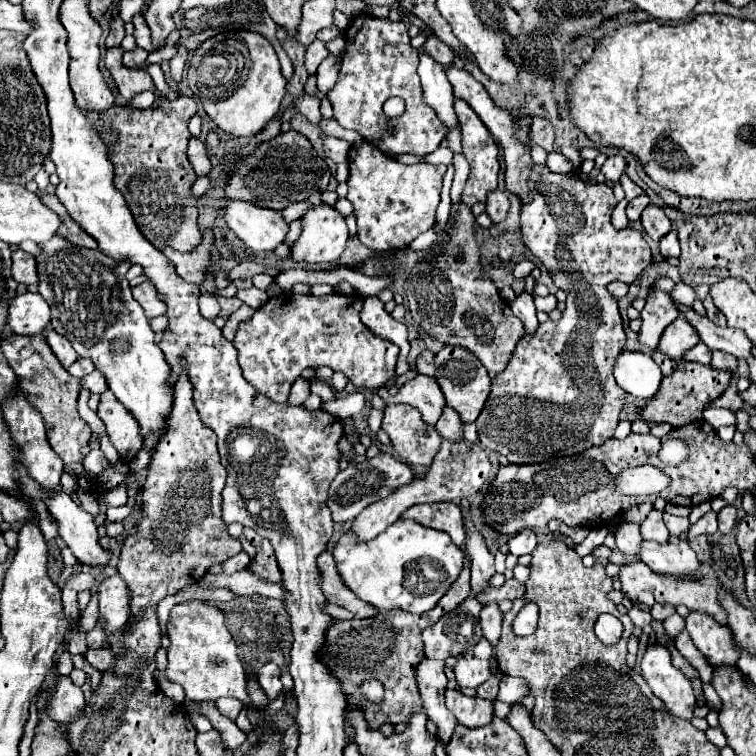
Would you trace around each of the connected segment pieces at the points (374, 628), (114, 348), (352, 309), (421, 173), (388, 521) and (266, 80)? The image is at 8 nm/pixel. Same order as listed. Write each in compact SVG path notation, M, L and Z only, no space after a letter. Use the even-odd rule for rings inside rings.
M466 557L460 577L452 583L452 589L448 589L448 593L440 599L440 605L436 605L436 609L432 609L432 621L430 621L430 613L414 615L414 613L404 613L404 611L392 609L388 613L382 613L382 617L376 615L376 617L368 617L368 619L334 621L330 625L330 629L326 631L324 645L320 647L316 657L342 683L342 691L348 701L344 719L346 719L346 737L350 741L354 739L354 729L348 725L348 713L352 713L354 707L360 707L370 731L378 731L380 725L384 725L384 723L398 725L402 721L408 721L408 717L412 713L422 711L420 689L418 689L416 677L414 677L418 663L424 659L422 631L428 625L434 625L444 613L456 609L470 595L470 591L472 591L470 589L470 561ZM366 679L378 679L384 683L386 689L384 689L384 699L380 701L380 705L366 705L364 697L360 693L356 693L356 687Z
M58 235L40 247L42 247L42 253L36 257L38 273L40 273L38 291L52 309L52 329L64 335L80 357L90 357L96 369L106 375L110 391L140 423L142 437L146 437L148 433L162 431L174 403L174 387L168 385L168 377L172 375L172 369L164 359L162 349L154 341L156 333L152 331L148 317L144 315L144 309L132 297L132 287L126 279L126 271L130 269L130 263L106 257L98 249L72 247L68 245L68 241L62 241L62 237Z
M282 293L282 295L270 297L260 309L256 309L256 313L248 321L240 323L234 337L234 347L238 349L238 361L244 371L244 379L276 403L286 403L290 393L288 389L292 387L296 377L300 377L302 371L308 367L312 369L330 367L332 371L342 371L358 389L384 387L386 381L394 375L400 349L392 345L390 341L376 337L360 321L362 307L364 307L364 297L352 297L352 295L340 295L340 293L330 293L322 297Z
M368 143L352 145L348 163L350 189L346 199L354 205L358 239L366 247L382 253L406 249L420 233L434 227L446 165L402 165L394 157L384 155L380 149L374 149L374 145Z
M442 439L440 451L436 453L432 465L428 467L428 471L422 477L414 477L412 483L398 487L394 493L390 493L388 497L376 501L374 505L368 505L368 509L364 509L364 513L360 513L354 523L352 523L352 531L360 537L360 539L372 539L378 533L382 533L388 525L392 525L408 507L418 505L418 503L440 503L440 501L462 501L466 497L474 497L480 493L480 489L490 481L492 475L492 463L488 459L488 453L468 441L448 441Z
M224 31L206 39L192 53L186 79L188 79L192 93L196 95L196 99L202 101L204 111L214 119L218 129L230 135L238 135L238 137L248 137L252 133L258 133L276 115L280 101L286 95L286 83L288 83L282 77L278 57L270 41L262 37L260 33L252 33L252 31Z

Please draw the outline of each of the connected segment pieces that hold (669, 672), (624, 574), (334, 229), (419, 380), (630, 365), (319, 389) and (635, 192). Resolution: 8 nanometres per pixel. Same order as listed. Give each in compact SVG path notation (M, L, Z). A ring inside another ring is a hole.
M652 645L646 649L640 673L648 681L652 693L664 701L674 717L692 719L696 697L690 679L672 665L672 655L664 645Z
M628 563L620 569L620 581L622 581L622 591L632 599L632 601L640 601L646 605L654 605L654 603L670 603L670 605L686 605L690 611L702 611L710 617L714 617L720 625L726 625L726 615L722 605L718 603L718 589L722 587L722 583L718 581L714 569L710 567L710 563L704 563L704 567L700 569L700 577L690 577L690 579L680 579L676 581L674 577L658 577L658 573L652 573L652 569L648 569L648 565L644 563Z
M314 203L302 217L302 233L290 245L290 257L306 263L334 263L348 241L344 217L326 203Z
M416 373L414 379L406 381L400 391L392 397L394 403L406 403L416 407L422 413L422 419L430 425L436 425L440 409L444 407L444 393L434 377Z
M624 351L616 359L614 377L626 393L644 403L656 397L664 375L650 355L640 351Z
M314 379L314 381L310 381L310 385L312 385L312 393L320 395L322 403L336 399L336 397L334 397L334 391L332 391L332 387L330 387L328 383L322 383L320 379Z
M624 173L624 177L620 177L620 185L622 185L622 189L624 189L624 193L626 193L626 199L630 201L630 199L634 199L634 197L638 197L640 193L644 193L626 173Z

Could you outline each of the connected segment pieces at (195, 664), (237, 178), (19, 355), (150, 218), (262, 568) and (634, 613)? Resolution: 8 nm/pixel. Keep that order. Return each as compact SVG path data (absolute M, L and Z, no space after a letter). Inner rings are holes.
M188 601L174 605L168 621L168 669L166 677L184 687L184 693L192 701L216 701L220 697L236 697L250 703L246 691L246 673L236 655L236 643L226 629L224 613L204 601Z
M298 131L280 133L248 155L232 151L224 161L228 167L228 175L224 181L228 197L276 211L284 209L294 201L312 199L316 193L322 193L330 181L330 169L326 161L322 161L322 157L314 151L310 141Z
M12 335L2 341L2 353L8 359L10 367L18 375L20 387L28 393L30 401L40 409L44 421L46 421L46 433L52 449L56 455L64 461L64 465L82 465L84 455L80 449L90 441L90 427L88 423L78 415L78 391L80 381L72 377L56 359L48 343L44 341L44 335L40 337L20 337Z
M180 95L176 101L168 101L168 111L164 107L136 109L136 107L128 107L128 105L115 105L104 113L99 124L97 124L99 135L105 124L110 125L112 131L120 129L120 145L116 145L116 157L110 157L114 163L114 169L116 169L114 185L126 197L138 229L158 249L164 245L170 245L178 251L192 251L202 241L202 235L196 227L198 201L190 195L190 187L196 181L196 173L194 173L194 169L186 157L188 139L190 139L188 119L194 113L196 113L196 103L190 97Z
M244 529L244 537L256 547L256 557L252 559L252 563L246 567L248 571L252 571L254 575L262 577L264 581L270 581L270 583L276 583L276 585L282 585L282 571L278 567L278 561L274 557L274 551L272 551L272 545L268 539L260 537L256 531L252 529Z
M632 607L632 609L628 611L628 615L630 615L630 619L634 621L634 625L638 625L638 627L644 627L644 625L648 625L648 623L652 621L650 613L648 613L648 611L642 611L642 609L638 609L638 607Z

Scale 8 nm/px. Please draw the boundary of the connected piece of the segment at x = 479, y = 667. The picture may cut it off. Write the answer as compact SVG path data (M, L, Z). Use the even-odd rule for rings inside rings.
M476 657L458 659L458 663L454 665L454 673L456 673L456 681L460 687L472 687L472 689L482 685L492 675L488 669L488 661L482 661Z

